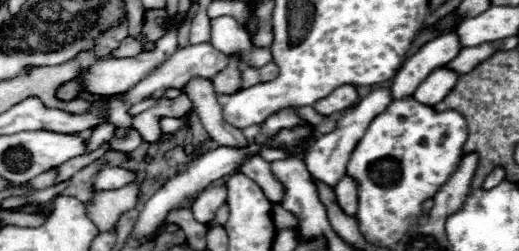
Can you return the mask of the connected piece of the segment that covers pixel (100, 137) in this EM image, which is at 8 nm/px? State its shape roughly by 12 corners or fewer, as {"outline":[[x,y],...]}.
{"outline":[[100,124],[92,130],[86,152],[110,142],[116,128]]}

